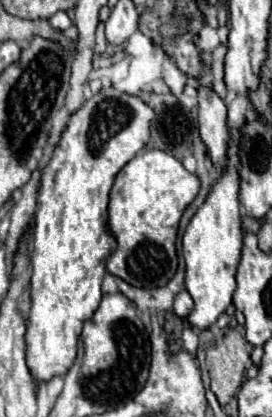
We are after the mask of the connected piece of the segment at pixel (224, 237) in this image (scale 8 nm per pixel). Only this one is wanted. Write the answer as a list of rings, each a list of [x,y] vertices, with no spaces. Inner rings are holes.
[[[228,148],[228,164],[216,186],[208,194],[202,208],[190,220],[182,238],[182,254],[186,260],[184,286],[194,300],[194,310],[188,314],[188,324],[194,330],[208,330],[216,324],[218,316],[232,304],[236,288],[236,268],[242,252],[240,228],[240,200],[238,200],[238,148]]]

